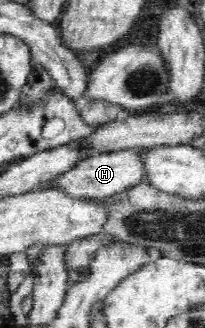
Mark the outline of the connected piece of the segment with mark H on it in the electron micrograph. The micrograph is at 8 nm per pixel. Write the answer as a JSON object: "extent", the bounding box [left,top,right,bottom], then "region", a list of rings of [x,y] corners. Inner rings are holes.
{"extent":[51,148,147,200],"region":[[[131,148],[126,150],[117,150],[114,152],[95,153],[83,162],[77,163],[71,171],[59,175],[51,183],[63,188],[66,192],[78,199],[99,199],[105,200],[124,189],[135,187],[142,184],[147,177],[147,164],[143,160],[141,148]]]}

